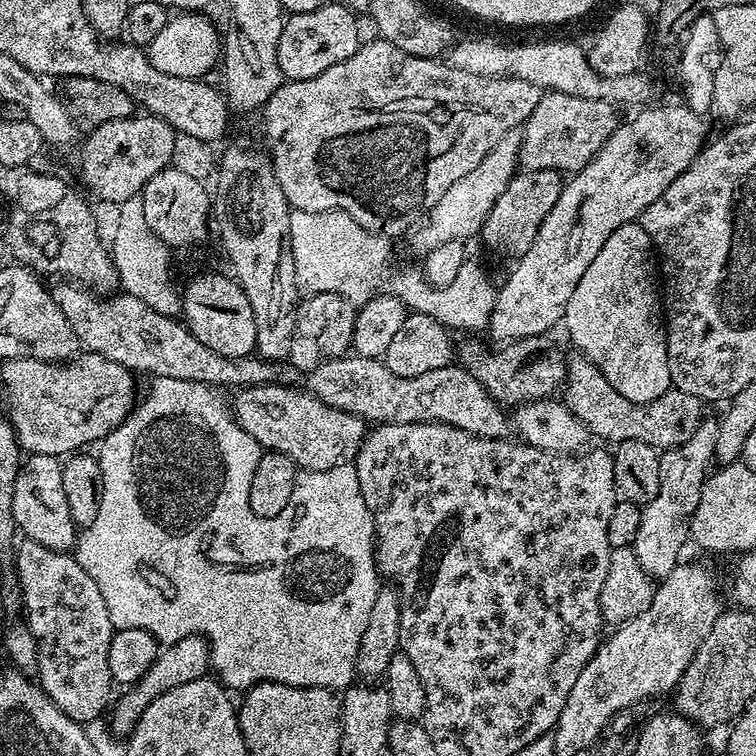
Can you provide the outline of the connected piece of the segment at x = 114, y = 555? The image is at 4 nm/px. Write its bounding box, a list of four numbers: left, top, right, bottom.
[74,377,382,690]

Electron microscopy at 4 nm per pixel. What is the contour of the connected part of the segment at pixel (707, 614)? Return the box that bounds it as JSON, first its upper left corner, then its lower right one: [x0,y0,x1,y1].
[554,564,721,753]

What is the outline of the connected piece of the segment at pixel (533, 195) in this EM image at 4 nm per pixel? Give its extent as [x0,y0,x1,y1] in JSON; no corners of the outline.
[482,168,561,258]

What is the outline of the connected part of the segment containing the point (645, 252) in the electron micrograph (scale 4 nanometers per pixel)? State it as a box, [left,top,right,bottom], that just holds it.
[562,222,672,404]

